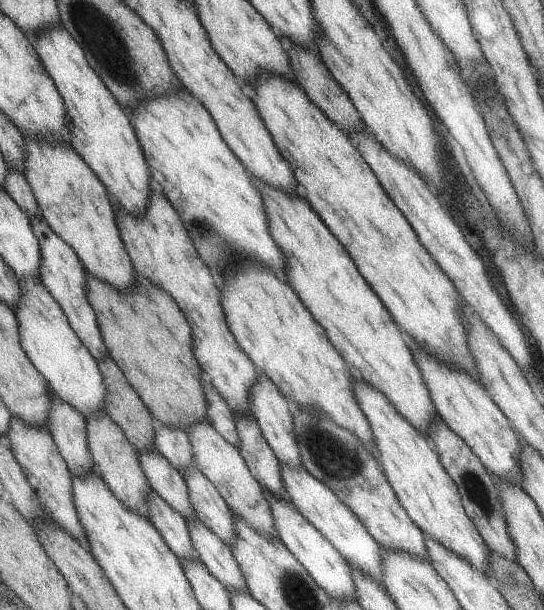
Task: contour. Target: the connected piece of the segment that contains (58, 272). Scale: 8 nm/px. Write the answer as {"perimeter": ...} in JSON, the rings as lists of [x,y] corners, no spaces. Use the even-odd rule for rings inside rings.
{"perimeter":[[[35,216],[30,218],[30,225],[35,238],[39,243],[40,265],[39,281],[43,283],[44,289],[50,294],[55,302],[65,313],[70,327],[90,352],[95,360],[107,356],[106,345],[102,341],[98,327],[95,311],[86,299],[86,272],[81,261],[77,258],[75,251],[65,241],[62,241],[48,226],[47,223]]]}

